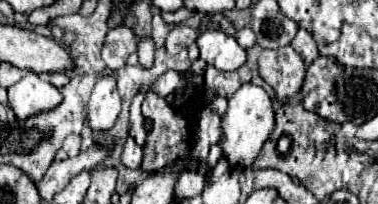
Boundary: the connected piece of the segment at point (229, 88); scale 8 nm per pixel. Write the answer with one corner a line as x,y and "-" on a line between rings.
241,65
239,69
235,71
217,71
213,67
207,67
207,73
205,73
205,85
209,91
213,93
219,93
223,97
231,97
241,85
249,83
251,81
251,69
247,65

